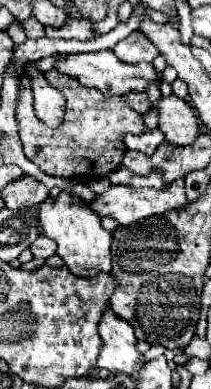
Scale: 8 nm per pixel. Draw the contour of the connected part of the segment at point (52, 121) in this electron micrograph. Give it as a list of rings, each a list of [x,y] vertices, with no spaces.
[[[30,62],[24,74],[30,78],[30,84],[32,84],[34,112],[38,120],[44,122],[48,128],[58,128],[64,122],[64,110],[66,110],[64,96],[46,82],[44,72],[38,70],[36,62]]]

